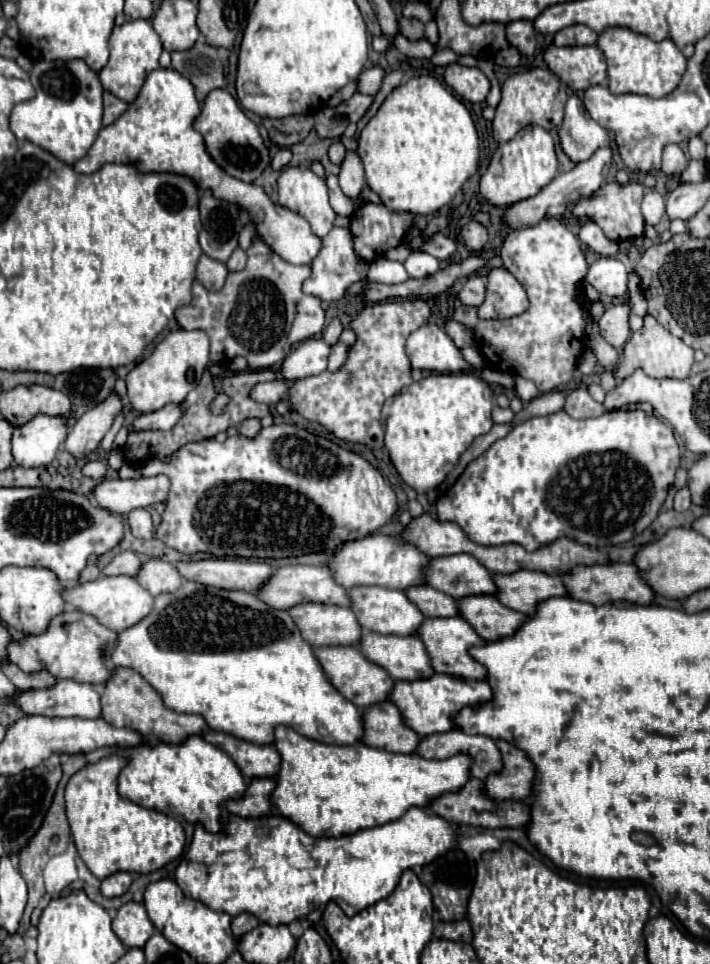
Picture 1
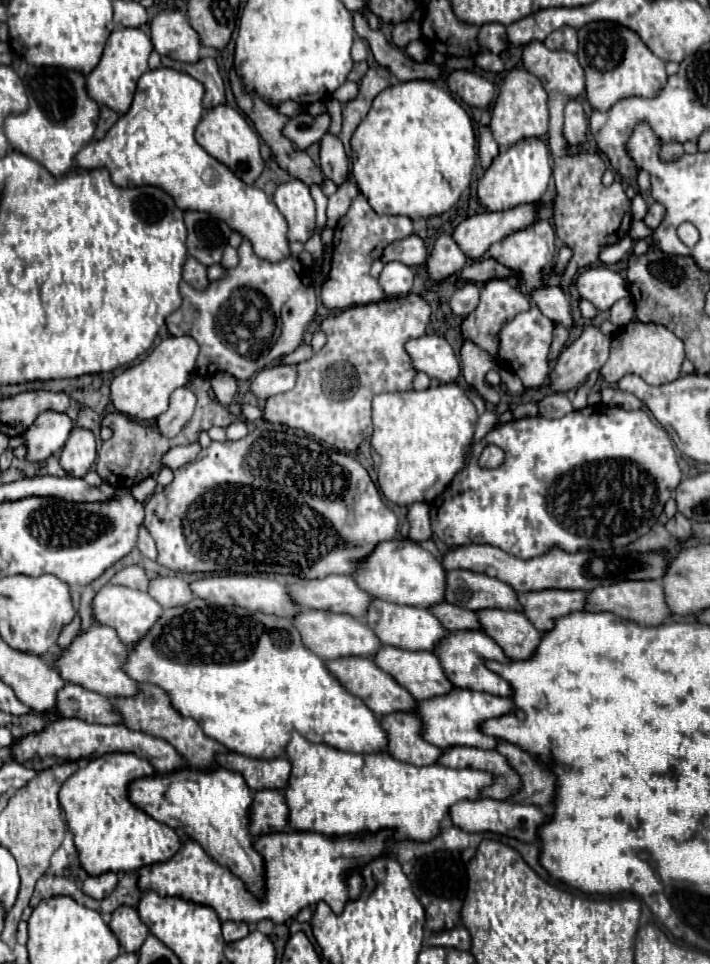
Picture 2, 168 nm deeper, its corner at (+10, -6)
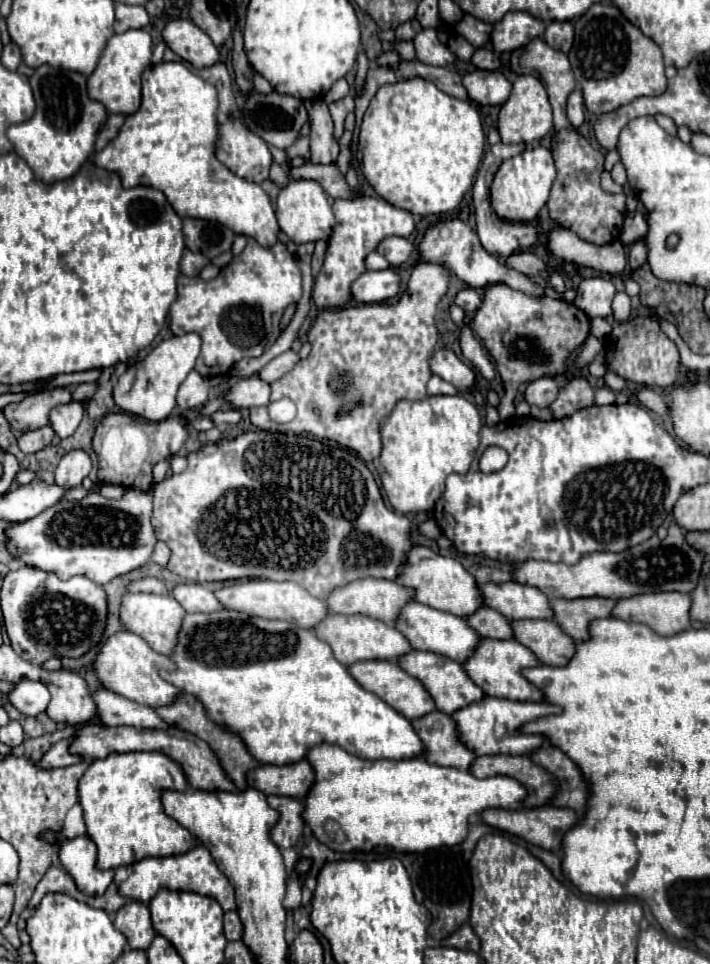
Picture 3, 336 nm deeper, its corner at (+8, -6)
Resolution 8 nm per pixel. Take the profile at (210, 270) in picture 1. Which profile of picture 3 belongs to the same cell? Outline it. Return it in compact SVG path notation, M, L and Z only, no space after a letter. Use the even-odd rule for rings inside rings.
M184 249L184 255L182 255L182 261L180 261L180 271L184 273L184 275L198 275L200 271L202 271L202 267L204 265L208 265L210 263L210 259L208 257L204 257L204 255L200 255L200 253L194 253L194 251L190 251L190 249Z

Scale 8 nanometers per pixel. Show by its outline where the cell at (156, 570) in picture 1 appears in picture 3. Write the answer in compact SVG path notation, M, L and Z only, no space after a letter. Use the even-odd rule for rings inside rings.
M186 583L176 585L172 597L188 611L188 613L214 613L222 611L224 605L216 599L214 591L200 583Z

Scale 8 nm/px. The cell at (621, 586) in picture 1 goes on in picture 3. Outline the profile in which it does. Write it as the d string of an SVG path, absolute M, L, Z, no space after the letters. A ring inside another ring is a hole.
M648 593L618 601L616 617L650 625L658 635L676 635L690 627L692 599L688 593Z

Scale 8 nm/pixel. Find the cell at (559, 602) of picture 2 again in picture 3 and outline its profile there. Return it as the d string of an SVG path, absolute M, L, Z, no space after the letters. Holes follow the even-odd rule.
M588 597L588 599L552 599L550 601L556 611L556 623L564 629L564 633L572 635L572 639L588 641L590 639L590 623L596 619L606 619L612 615L616 607L614 599L604 597Z

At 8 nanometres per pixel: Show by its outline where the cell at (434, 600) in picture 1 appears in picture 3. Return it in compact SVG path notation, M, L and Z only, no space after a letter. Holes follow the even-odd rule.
M482 607L480 611L476 611L476 615L470 615L466 621L482 637L490 637L490 639L512 639L514 637L512 621L490 607Z

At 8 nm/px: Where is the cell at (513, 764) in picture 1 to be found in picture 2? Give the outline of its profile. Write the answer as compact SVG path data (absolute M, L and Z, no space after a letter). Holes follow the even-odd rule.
M500 741L496 751L504 755L510 763L510 767L520 775L522 787L518 793L510 797L514 803L524 805L536 805L536 807L548 807L554 801L554 775L552 771L544 769L532 755L522 751L520 747Z

